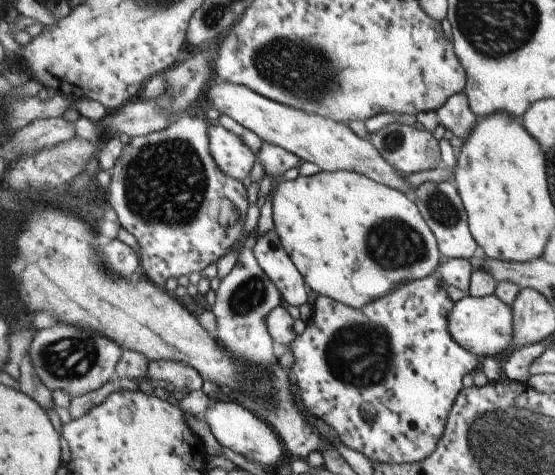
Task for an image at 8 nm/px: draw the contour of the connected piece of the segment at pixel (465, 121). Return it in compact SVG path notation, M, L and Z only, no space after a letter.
M459 92L451 96L443 108L436 111L447 135L453 134L462 141L473 132L478 116L471 110L467 92Z

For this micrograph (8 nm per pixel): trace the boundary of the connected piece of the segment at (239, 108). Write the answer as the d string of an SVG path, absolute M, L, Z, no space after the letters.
M215 76L213 82L215 84L209 88L205 97L206 102L219 110L220 114L231 117L241 126L255 132L264 142L283 147L297 154L303 161L317 163L322 171L363 173L373 180L390 185L391 188L397 188L414 197L417 189L407 182L407 175L399 172L399 169L395 168L382 155L382 152L379 152L369 137L361 138L342 122L271 100L252 88L225 82L219 76L218 78Z

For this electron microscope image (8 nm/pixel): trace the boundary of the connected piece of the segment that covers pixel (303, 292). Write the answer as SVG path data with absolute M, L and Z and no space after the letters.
M277 229L258 238L254 251L263 270L278 285L284 304L297 306L297 308L307 304L309 294L305 285L306 277L299 272L294 260L291 260L290 253L287 252Z

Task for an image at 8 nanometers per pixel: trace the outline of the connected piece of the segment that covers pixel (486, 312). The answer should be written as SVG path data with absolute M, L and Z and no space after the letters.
M469 294L463 300L455 303L450 314L451 334L463 348L477 356L494 357L503 354L503 350L514 349L514 308L505 304L497 294L487 297L474 297Z

